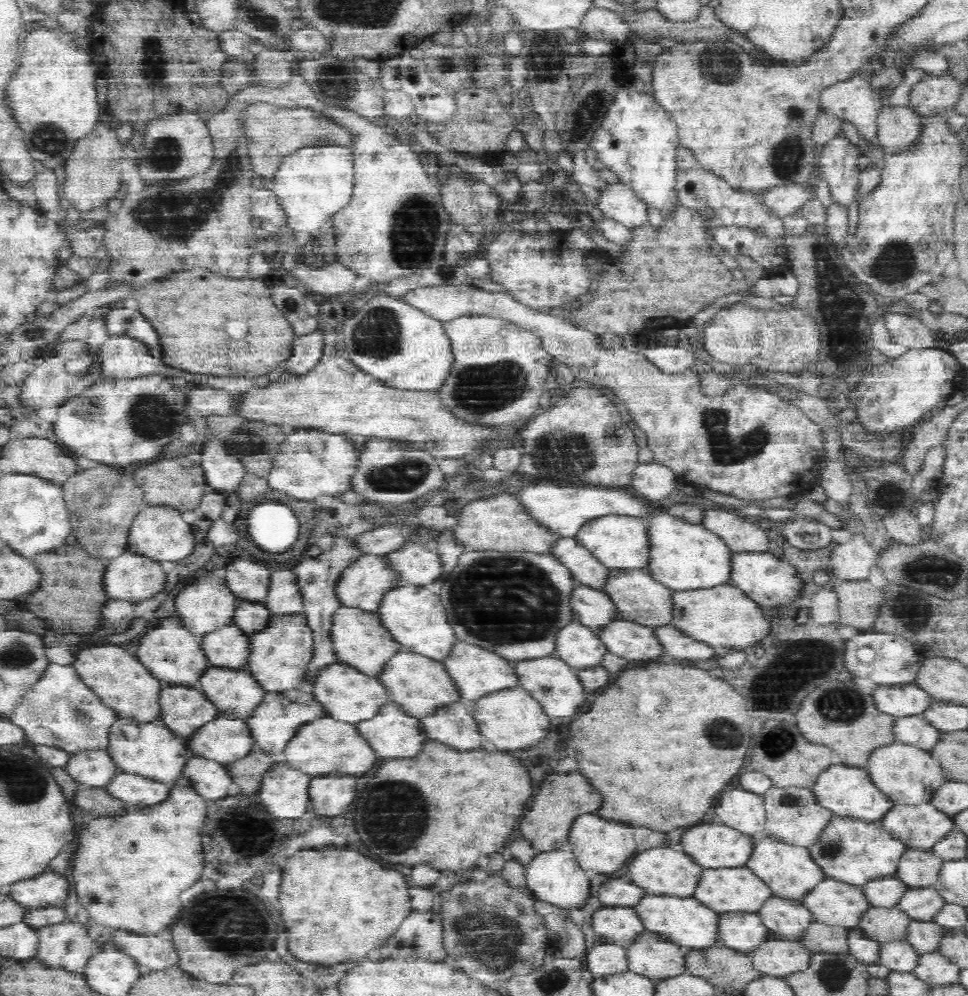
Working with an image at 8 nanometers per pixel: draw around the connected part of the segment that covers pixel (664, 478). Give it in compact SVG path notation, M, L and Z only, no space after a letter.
M653 459L651 462L636 464L629 485L636 494L658 503L676 488L678 481L676 473L671 468Z

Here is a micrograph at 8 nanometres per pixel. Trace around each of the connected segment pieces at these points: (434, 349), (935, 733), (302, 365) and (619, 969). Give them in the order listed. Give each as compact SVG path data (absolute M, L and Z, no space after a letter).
M376 296L347 318L343 326L344 355L394 388L438 391L456 360L444 323L406 304L402 298Z
M923 714L899 717L894 726L896 742L930 751L941 741L944 732L934 727Z
M322 331L297 335L293 342L292 355L284 362L284 373L305 375L314 370L323 358Z
M600 942L587 951L587 966L596 978L629 971L627 946Z

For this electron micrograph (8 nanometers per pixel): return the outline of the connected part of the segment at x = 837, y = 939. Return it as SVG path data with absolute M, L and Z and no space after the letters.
M814 921L800 941L813 954L848 953L848 939L852 931L850 927Z

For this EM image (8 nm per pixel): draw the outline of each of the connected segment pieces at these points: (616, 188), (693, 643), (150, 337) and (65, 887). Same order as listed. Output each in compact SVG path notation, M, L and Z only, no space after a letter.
M627 184L608 185L596 204L604 216L617 220L630 229L646 226L650 222L649 206Z
M670 624L656 628L658 638L664 645L665 652L675 658L690 658L690 660L714 660L719 658L722 652L718 648L688 636L678 627Z
M126 307L111 310L107 314L106 326L110 334L124 333L139 338L150 346L150 352L154 357L162 356L162 344L158 332L138 310Z
M44 872L40 876L21 880L7 886L6 891L20 904L30 908L60 905L66 900L72 888L72 879L67 873Z

